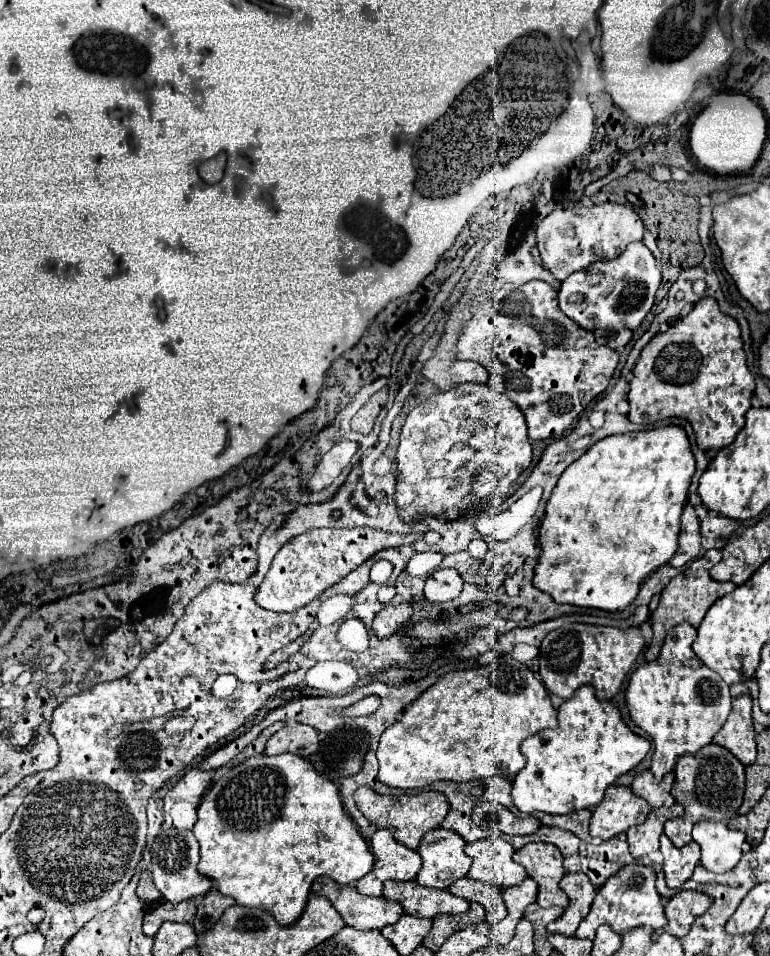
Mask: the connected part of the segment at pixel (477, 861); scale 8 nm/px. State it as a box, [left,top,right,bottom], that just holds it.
[465,836,527,888]

